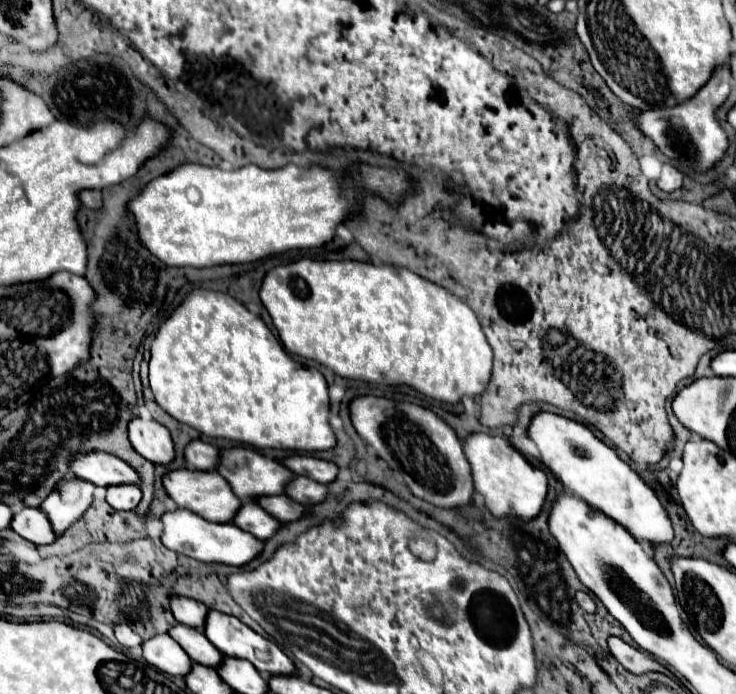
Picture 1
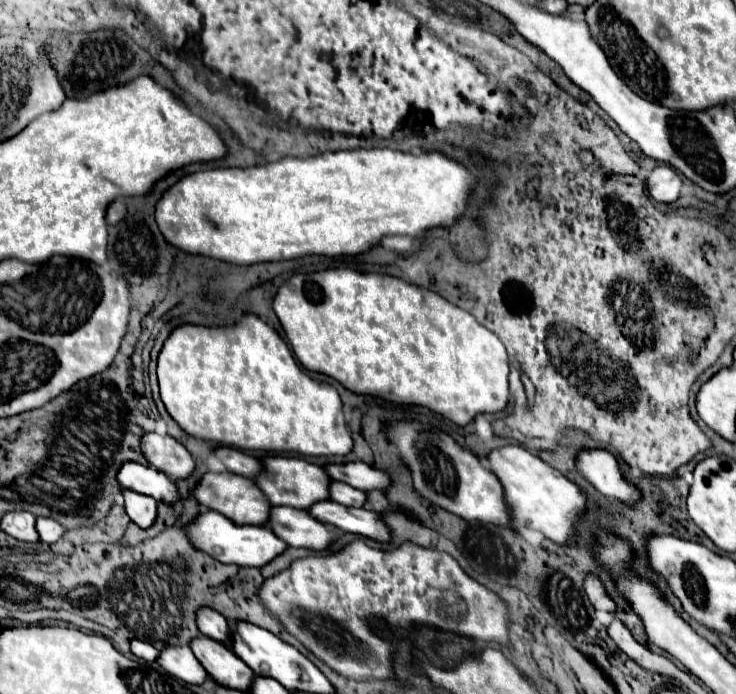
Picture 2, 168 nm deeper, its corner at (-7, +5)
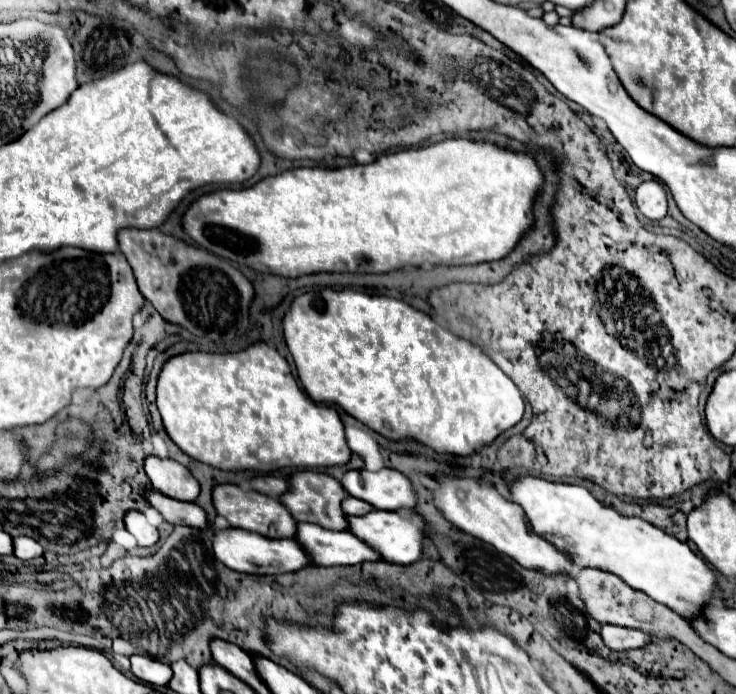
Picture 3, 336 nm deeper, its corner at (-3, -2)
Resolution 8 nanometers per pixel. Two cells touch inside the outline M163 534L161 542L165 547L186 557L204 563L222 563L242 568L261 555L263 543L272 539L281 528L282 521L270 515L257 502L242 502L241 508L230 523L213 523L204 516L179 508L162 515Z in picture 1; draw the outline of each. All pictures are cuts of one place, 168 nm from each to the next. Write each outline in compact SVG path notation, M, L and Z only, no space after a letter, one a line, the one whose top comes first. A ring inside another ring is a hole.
M242 502L241 508L235 515L233 524L251 533L261 541L272 539L281 528L282 521L270 515L257 502Z
M179 508L175 511L167 511L162 515L161 521L164 531L160 540L165 547L196 561L222 563L242 568L243 565L251 563L255 557L259 557L264 548L264 541L257 539L244 529L240 529L232 522L213 523L188 509Z

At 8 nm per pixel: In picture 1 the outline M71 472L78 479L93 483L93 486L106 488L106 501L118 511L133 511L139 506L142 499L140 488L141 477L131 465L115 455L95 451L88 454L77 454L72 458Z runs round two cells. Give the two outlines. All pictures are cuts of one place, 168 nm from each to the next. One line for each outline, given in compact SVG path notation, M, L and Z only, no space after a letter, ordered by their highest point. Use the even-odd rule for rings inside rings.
M102 451L74 455L70 469L78 479L100 488L140 486L141 477L138 471L123 459Z
M109 486L106 488L106 501L118 511L133 511L142 499L140 486Z

